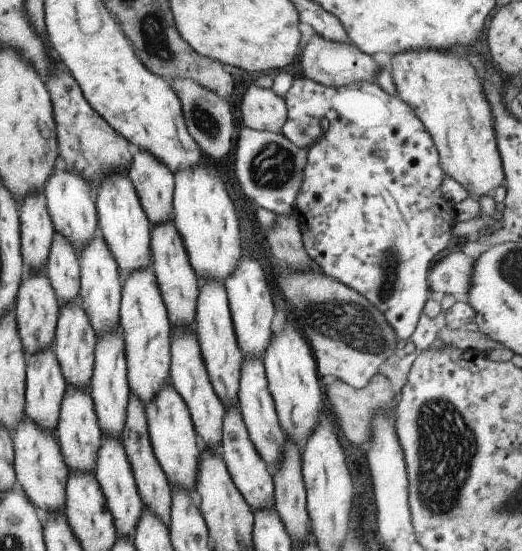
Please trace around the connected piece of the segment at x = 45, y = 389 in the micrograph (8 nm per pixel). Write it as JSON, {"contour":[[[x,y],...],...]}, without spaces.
{"contour":[[[53,348],[40,350],[26,359],[27,369],[25,378],[25,415],[36,426],[42,426],[44,430],[56,430],[58,418],[60,418],[60,408],[62,408],[62,398],[66,392],[66,381],[60,363],[56,360],[56,353]]]}

